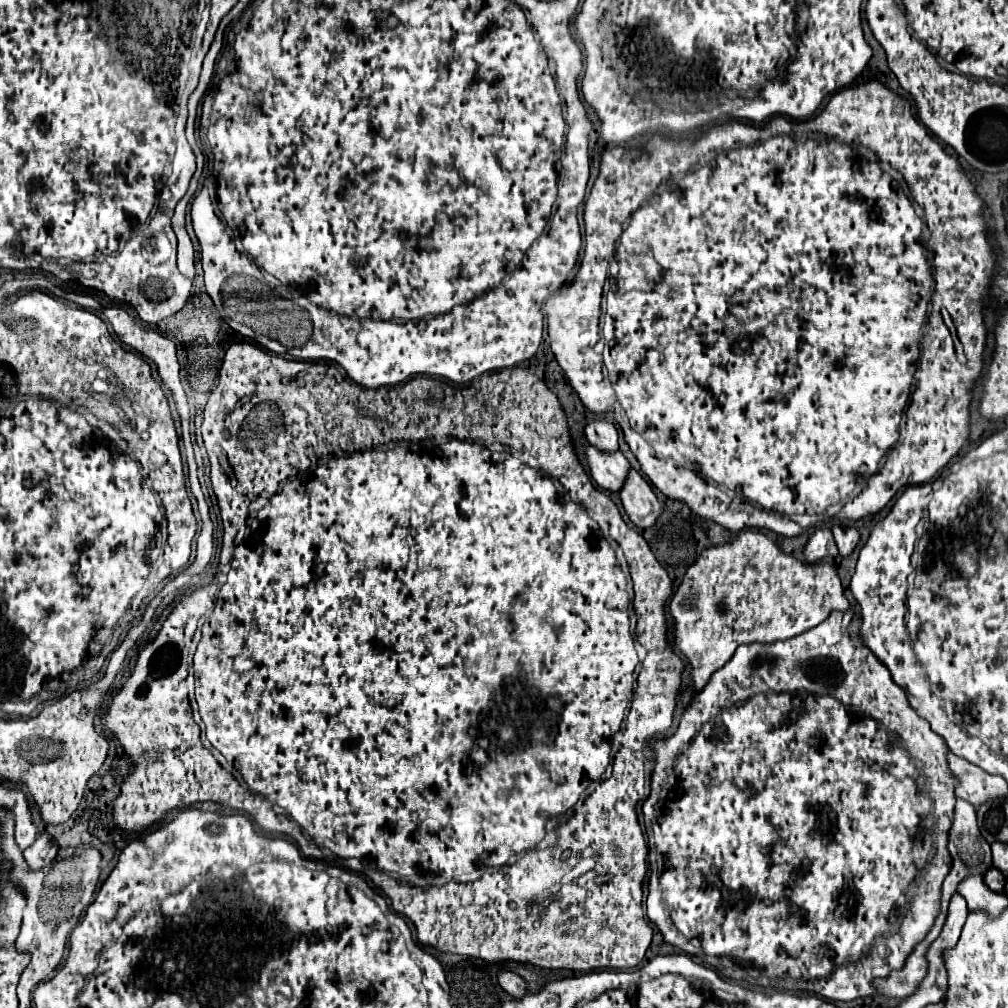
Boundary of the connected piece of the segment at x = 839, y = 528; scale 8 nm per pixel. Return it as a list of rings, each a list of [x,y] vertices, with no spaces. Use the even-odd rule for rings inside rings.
[[[836,523],[832,527],[832,533],[834,533],[834,539],[836,539],[836,545],[838,545],[838,551],[842,557],[848,557],[856,545],[858,545],[858,539],[860,539],[860,533],[858,529],[854,527],[844,527],[840,523]]]

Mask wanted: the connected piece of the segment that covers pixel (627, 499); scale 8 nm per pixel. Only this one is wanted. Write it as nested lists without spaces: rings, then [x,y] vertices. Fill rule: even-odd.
[[[630,469],[626,485],[620,491],[620,499],[628,519],[640,529],[654,527],[662,513],[662,503],[658,501],[650,483],[636,469]]]

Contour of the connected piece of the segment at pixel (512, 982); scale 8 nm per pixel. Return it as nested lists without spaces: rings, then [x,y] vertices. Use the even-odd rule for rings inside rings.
[[[502,971],[500,977],[498,977],[498,983],[500,983],[500,987],[502,987],[506,993],[510,993],[510,995],[516,997],[516,999],[520,999],[520,997],[524,997],[524,995],[528,993],[526,981],[524,981],[520,975],[516,975],[514,971]]]

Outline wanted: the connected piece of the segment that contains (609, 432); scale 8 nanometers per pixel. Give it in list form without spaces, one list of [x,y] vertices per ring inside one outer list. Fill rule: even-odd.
[[[592,419],[588,425],[586,425],[586,439],[592,447],[600,449],[600,451],[618,451],[618,431],[614,427],[612,421],[608,419]]]

